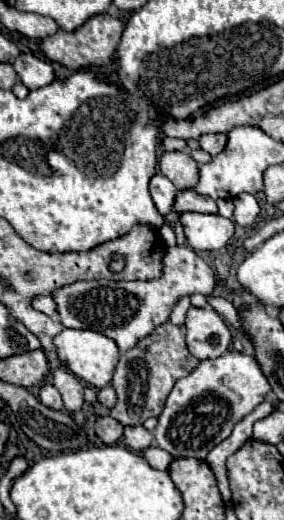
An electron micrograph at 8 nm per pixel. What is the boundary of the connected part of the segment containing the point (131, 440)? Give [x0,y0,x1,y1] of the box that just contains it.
[124,426,152,452]

